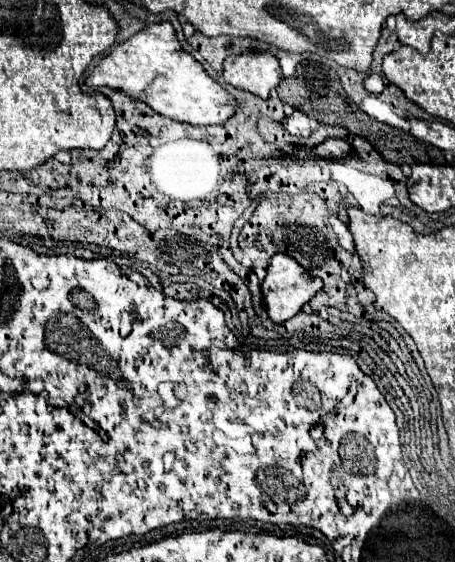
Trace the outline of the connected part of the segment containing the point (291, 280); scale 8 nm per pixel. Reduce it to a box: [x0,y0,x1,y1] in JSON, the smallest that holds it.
[261,254,323,324]

